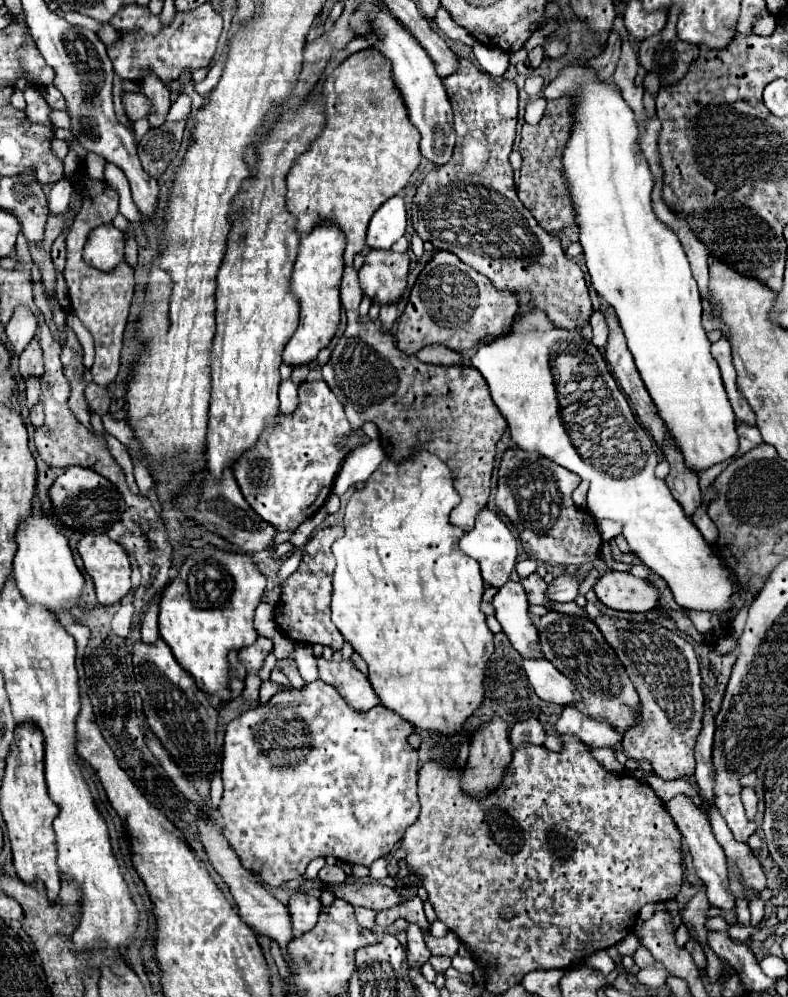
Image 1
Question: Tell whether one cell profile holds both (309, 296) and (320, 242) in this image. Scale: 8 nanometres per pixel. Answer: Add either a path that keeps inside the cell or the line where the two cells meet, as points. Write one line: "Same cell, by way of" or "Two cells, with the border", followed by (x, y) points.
Same cell, by way of (308, 250)

